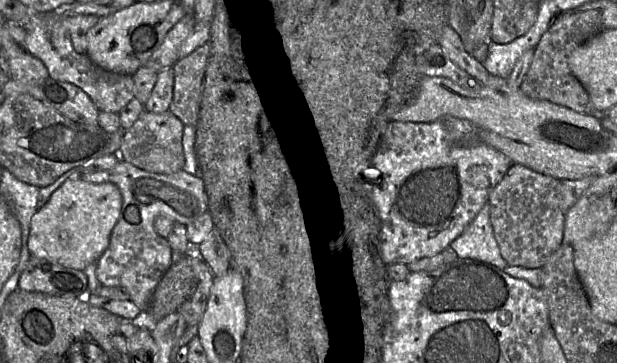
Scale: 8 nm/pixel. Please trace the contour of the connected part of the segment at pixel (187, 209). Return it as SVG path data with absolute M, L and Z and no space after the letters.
M122 159L108 170L83 173L79 178L91 183L112 182L121 192L120 216L107 249L96 261L96 276L101 285L125 287L129 299L144 313L155 288L172 264L173 250L168 239L155 231L154 220L165 216L187 226L208 211L204 182L199 174L190 174L184 169L170 174L154 173Z

